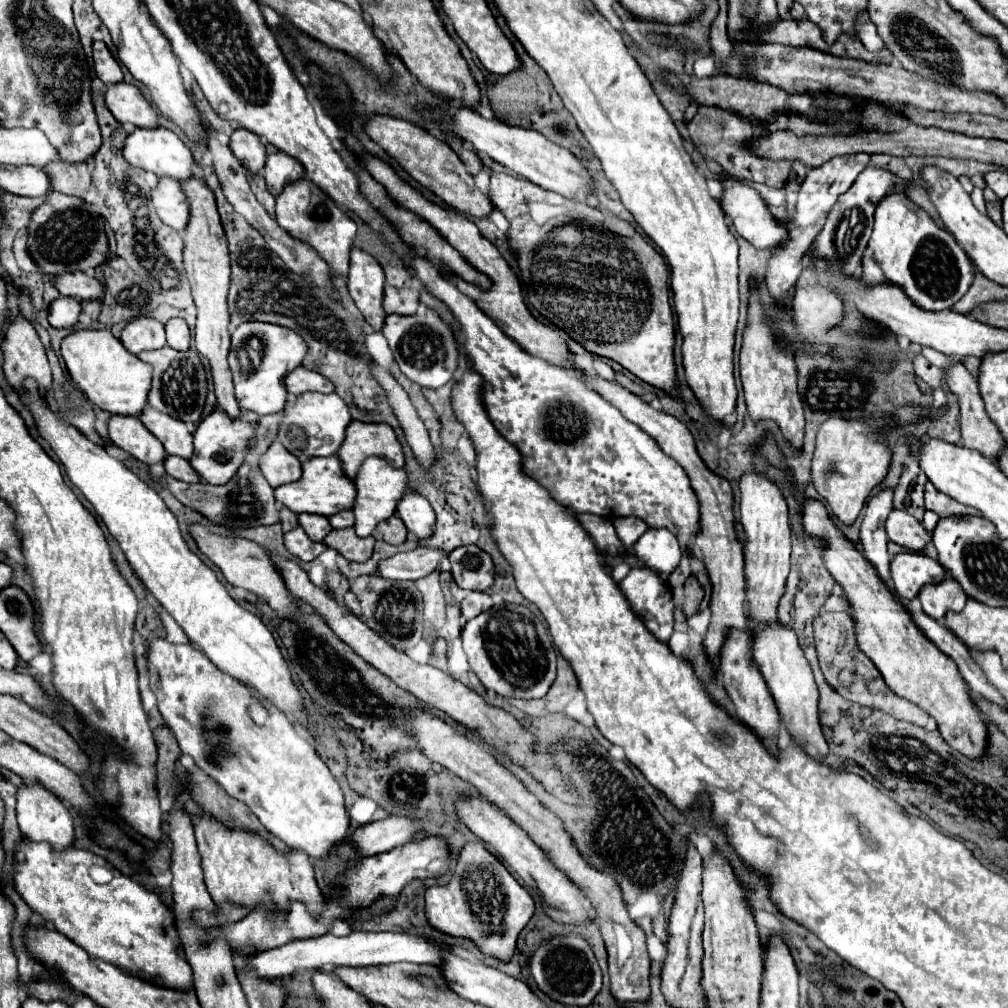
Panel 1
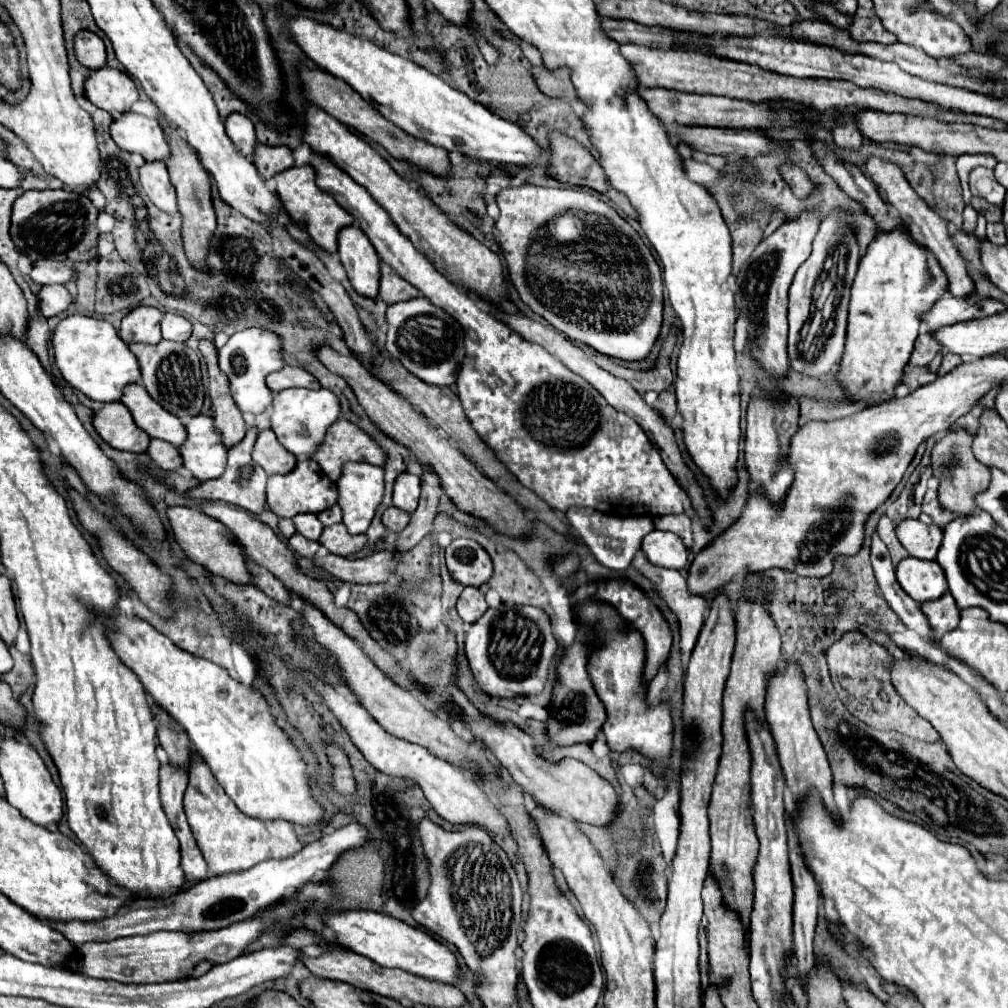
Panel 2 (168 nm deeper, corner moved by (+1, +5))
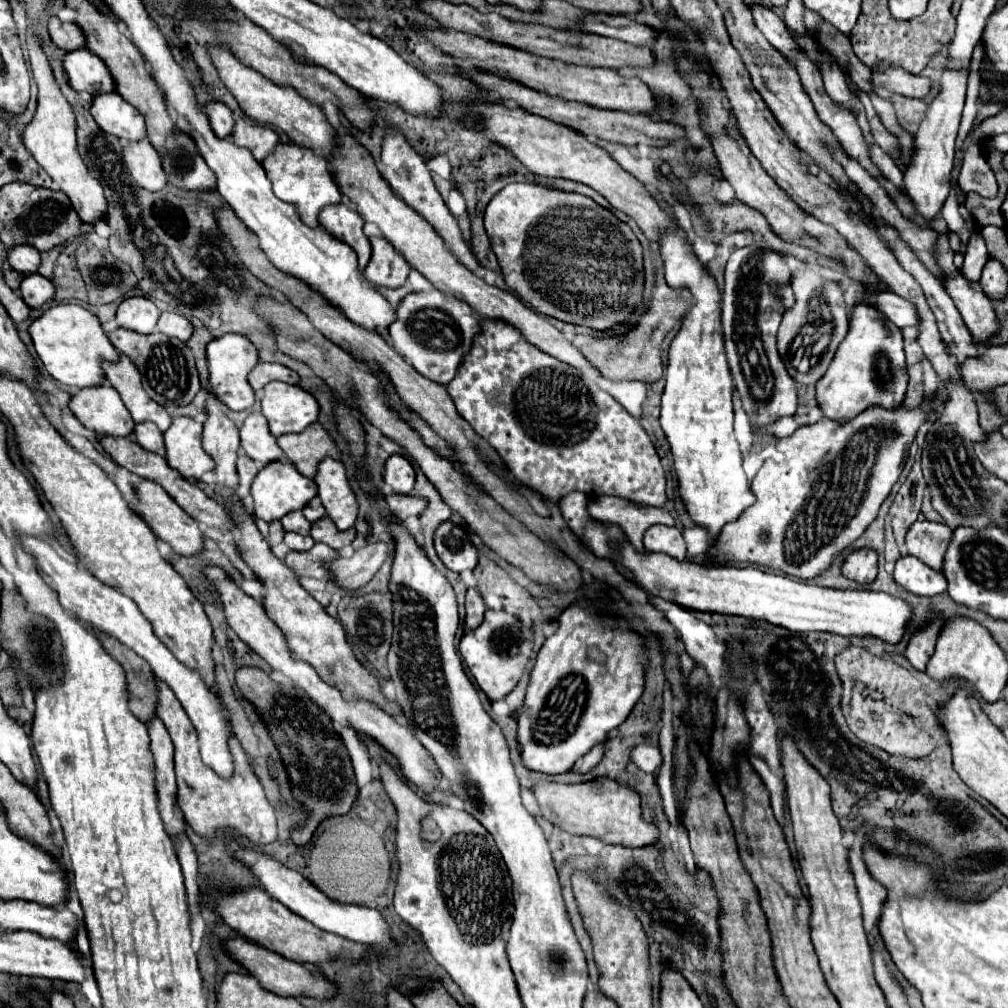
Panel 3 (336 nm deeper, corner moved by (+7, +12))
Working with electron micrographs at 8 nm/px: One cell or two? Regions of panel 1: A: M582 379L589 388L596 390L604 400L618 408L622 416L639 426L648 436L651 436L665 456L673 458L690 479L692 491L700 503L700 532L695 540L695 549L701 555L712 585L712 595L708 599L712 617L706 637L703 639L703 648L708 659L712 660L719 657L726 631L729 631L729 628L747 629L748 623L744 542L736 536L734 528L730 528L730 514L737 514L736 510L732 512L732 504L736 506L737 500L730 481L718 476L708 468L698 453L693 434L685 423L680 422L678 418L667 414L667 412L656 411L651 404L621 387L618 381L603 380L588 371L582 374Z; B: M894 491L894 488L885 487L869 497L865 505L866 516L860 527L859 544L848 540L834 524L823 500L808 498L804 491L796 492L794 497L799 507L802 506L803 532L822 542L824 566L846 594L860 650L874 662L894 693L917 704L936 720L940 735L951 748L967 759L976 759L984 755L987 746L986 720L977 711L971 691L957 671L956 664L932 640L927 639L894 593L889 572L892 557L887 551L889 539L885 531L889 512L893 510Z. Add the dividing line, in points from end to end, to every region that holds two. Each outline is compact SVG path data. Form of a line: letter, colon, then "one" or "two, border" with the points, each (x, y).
A: one
B: two, border (859, 542), (865, 557), (875, 567), (877, 574), (893, 592)

